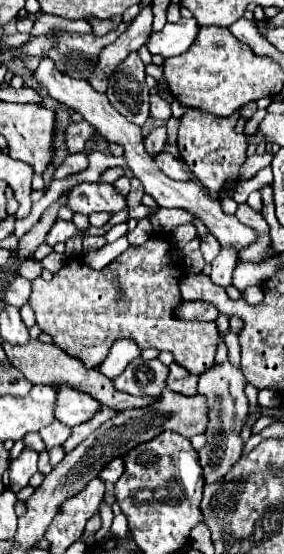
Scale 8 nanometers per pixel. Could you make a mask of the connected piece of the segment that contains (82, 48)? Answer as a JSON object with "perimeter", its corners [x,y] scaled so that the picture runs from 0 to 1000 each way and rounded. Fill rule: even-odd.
{"perimeter":[[[426,42],[412,56],[342,67],[342,63],[278,63],[278,60],[208,60],[201,85],[165,96],[201,117],[201,125],[264,143],[313,143],[349,114],[349,96],[363,85],[391,81],[447,45]]]}

